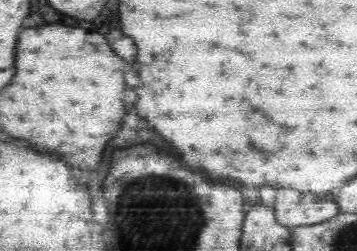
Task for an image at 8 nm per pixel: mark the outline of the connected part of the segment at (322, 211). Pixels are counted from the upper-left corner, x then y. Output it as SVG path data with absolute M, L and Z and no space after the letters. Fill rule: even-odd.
M302 198L296 204L276 208L274 219L280 225L291 229L298 226L318 224L318 222L336 216L340 211L336 202L332 202L332 200L322 200L322 202L310 202L310 200L312 198Z

